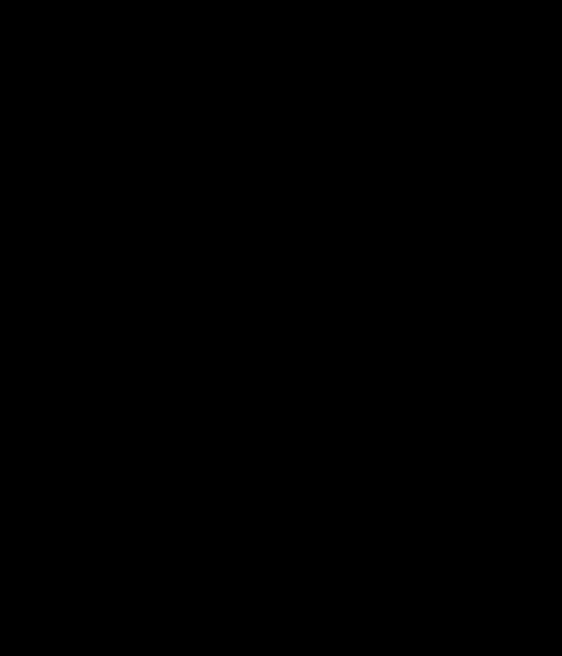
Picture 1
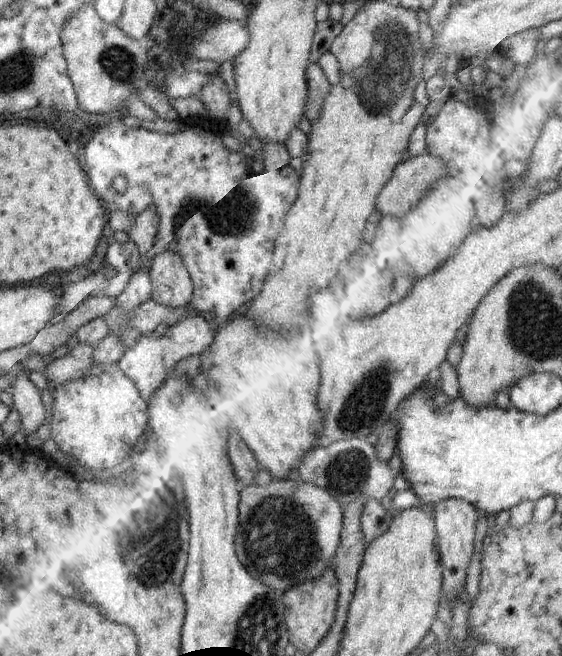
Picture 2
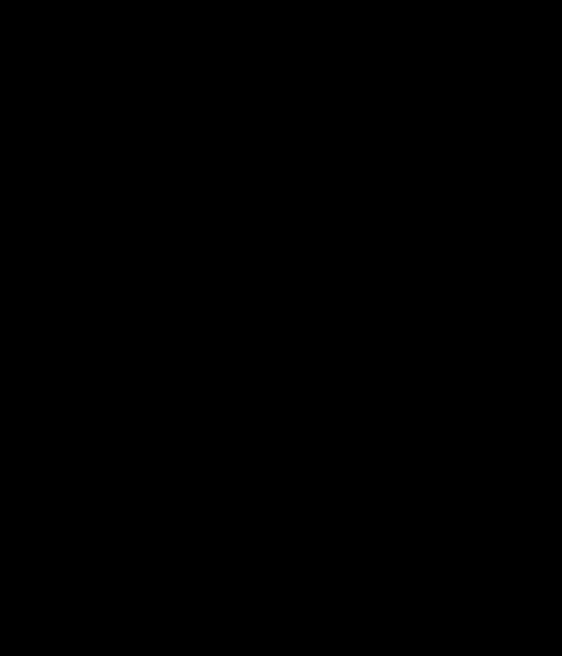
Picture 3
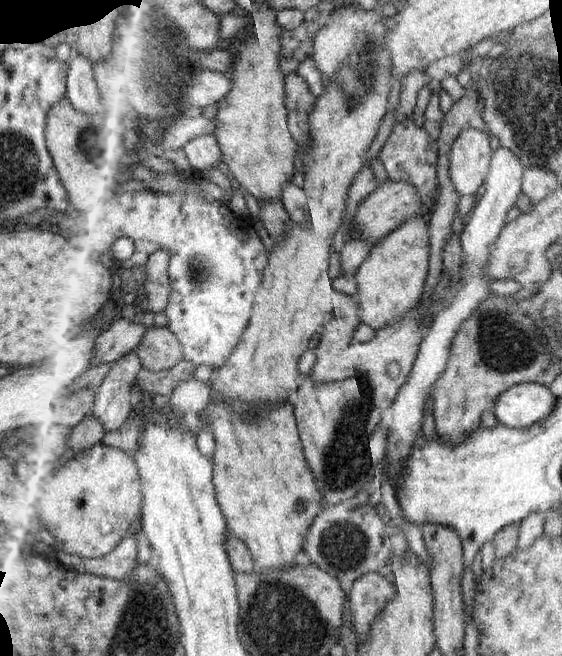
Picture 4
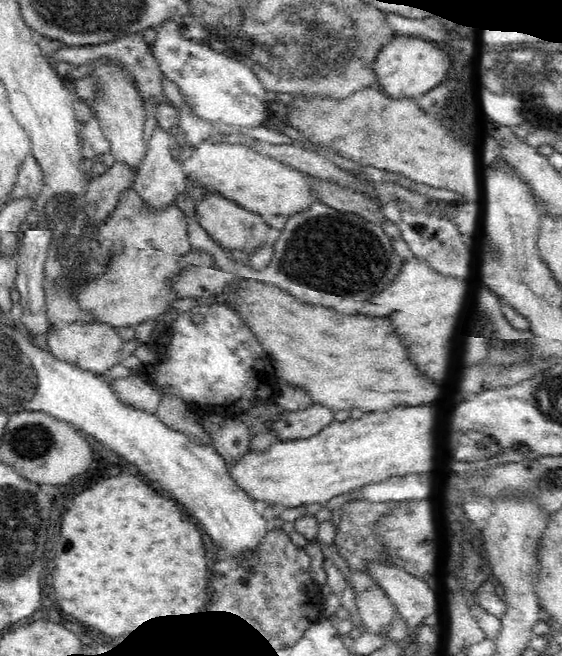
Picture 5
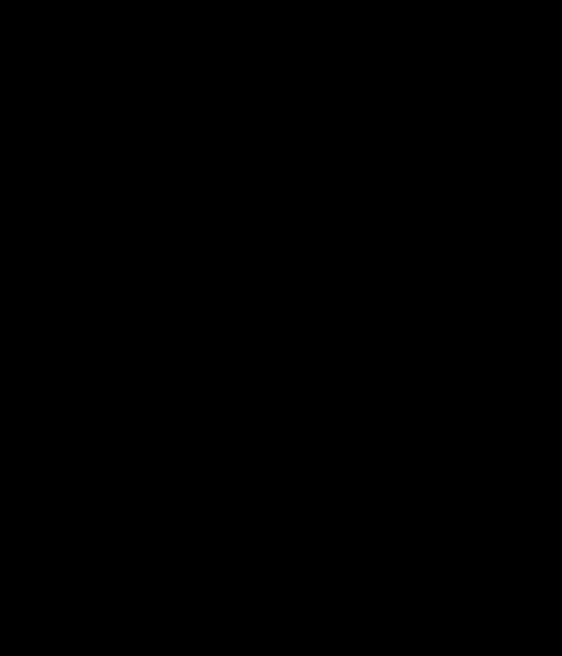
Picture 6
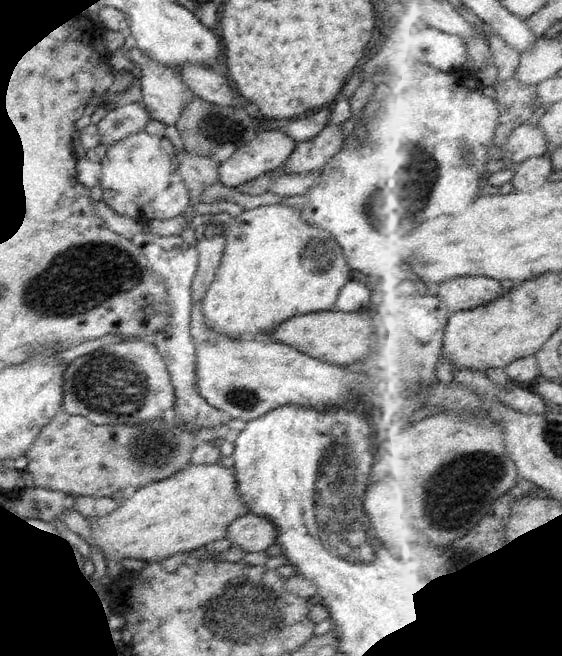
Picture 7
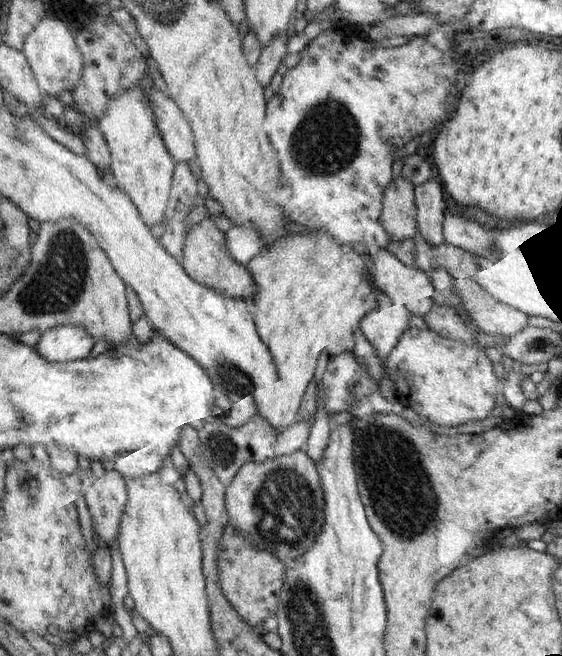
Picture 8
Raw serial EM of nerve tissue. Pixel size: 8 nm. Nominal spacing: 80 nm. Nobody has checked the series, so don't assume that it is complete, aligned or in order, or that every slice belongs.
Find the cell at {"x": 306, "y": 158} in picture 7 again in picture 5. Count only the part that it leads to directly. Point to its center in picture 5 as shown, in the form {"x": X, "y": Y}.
{"x": 300, "y": 424}

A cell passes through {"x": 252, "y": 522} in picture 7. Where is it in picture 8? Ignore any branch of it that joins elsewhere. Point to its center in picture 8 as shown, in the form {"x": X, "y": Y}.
{"x": 104, "y": 493}

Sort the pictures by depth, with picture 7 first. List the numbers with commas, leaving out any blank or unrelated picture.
7, 8, 2, 4, 5

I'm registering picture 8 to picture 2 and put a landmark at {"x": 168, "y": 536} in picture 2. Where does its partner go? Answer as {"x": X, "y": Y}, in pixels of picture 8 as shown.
{"x": 381, "y": 499}

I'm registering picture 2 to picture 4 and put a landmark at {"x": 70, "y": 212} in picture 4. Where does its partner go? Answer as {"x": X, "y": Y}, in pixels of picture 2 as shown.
{"x": 76, "y": 111}

